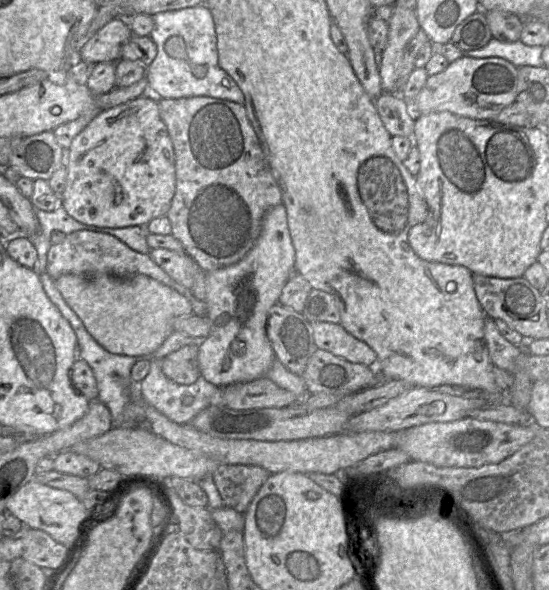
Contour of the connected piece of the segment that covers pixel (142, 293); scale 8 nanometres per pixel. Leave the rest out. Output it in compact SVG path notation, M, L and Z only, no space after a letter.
M64 274L54 282L89 334L108 352L118 355L150 358L173 332L173 320L193 314L185 296L146 275L117 278L104 274L87 278Z

